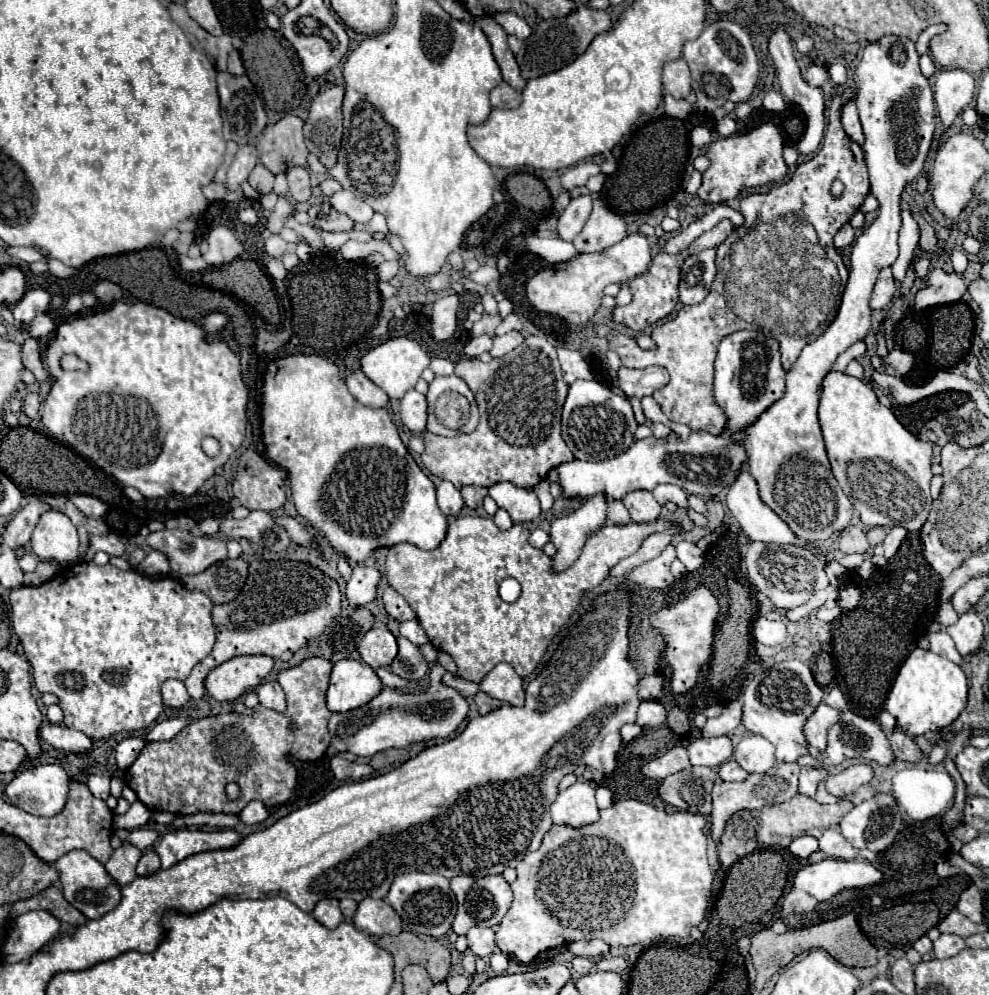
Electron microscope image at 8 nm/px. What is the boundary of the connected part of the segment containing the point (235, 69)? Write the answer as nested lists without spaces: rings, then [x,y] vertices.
[[[231,50],[231,52],[229,52],[229,66],[227,66],[227,70],[229,70],[231,74],[237,74],[237,76],[241,76],[241,74],[245,72],[239,50]]]

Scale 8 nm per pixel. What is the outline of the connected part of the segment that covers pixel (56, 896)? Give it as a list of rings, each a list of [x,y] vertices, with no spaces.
[[[49,886],[47,890],[39,892],[37,896],[29,898],[29,900],[19,900],[11,906],[9,910],[9,916],[7,920],[13,920],[15,916],[19,914],[25,914],[29,910],[47,910],[51,912],[61,924],[67,924],[67,926],[81,926],[87,922],[87,918],[77,910],[73,908],[61,894],[59,888],[55,886]]]

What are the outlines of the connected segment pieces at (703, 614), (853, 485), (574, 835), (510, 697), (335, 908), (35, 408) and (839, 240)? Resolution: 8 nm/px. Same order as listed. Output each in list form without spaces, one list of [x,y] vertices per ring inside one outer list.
[[[703,586],[689,592],[677,604],[669,604],[669,608],[659,610],[657,614],[651,616],[651,624],[659,628],[661,634],[665,636],[665,644],[667,644],[665,658],[673,666],[671,688],[675,692],[679,694],[689,692],[695,686],[701,668],[709,662],[711,650],[713,650],[711,646],[713,646],[713,632],[715,632],[717,616],[719,616],[719,604],[715,596]]]
[[[829,372],[823,378],[819,424],[833,474],[859,510],[861,522],[903,526],[909,532],[921,530],[931,510],[931,446],[905,430],[895,414],[877,400],[869,384],[845,372]]]
[[[639,800],[615,802],[607,810],[601,810],[601,818],[597,822],[581,826],[581,828],[553,826],[545,834],[541,848],[531,852],[529,856],[523,858],[523,862],[517,864],[517,880],[511,886],[513,894],[515,894],[515,900],[513,900],[509,912],[505,914],[505,918],[501,920],[499,930],[497,930],[497,946],[499,946],[499,950],[513,956],[517,962],[529,964],[541,952],[551,950],[551,948],[559,948],[563,944],[571,944],[575,940],[601,938],[609,946],[631,946],[631,944],[643,944],[643,942],[653,940],[653,938],[663,938],[663,940],[667,940],[667,938],[687,938],[691,928],[699,926],[703,922],[703,918],[705,918],[705,912],[707,912],[707,906],[709,906],[709,892],[711,892],[711,884],[713,884],[713,872],[711,872],[711,866],[707,862],[705,826],[707,826],[707,818],[701,816],[701,814],[691,814],[691,812],[683,812],[683,810],[665,812],[661,808],[655,808],[655,806],[639,802]]]
[[[497,664],[481,682],[479,690],[491,698],[503,700],[511,706],[523,706],[523,680],[509,664]]]
[[[337,898],[319,900],[311,914],[313,914],[313,918],[317,918],[327,928],[337,928],[343,922],[343,914],[339,910],[339,900]]]
[[[35,392],[27,394],[27,396],[25,396],[25,402],[23,402],[23,414],[25,414],[27,418],[35,418],[37,412],[39,412],[39,404],[41,404],[39,394],[35,394]]]
[[[845,224],[845,226],[835,234],[835,246],[837,246],[837,248],[847,248],[853,240],[855,240],[855,230],[853,230],[849,224]]]

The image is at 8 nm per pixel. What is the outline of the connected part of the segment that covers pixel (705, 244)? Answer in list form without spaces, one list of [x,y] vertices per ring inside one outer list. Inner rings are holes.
[[[721,220],[713,230],[703,232],[703,234],[697,238],[697,252],[705,250],[705,248],[715,248],[715,246],[719,246],[731,232],[733,232],[733,224],[731,224],[729,220]]]

